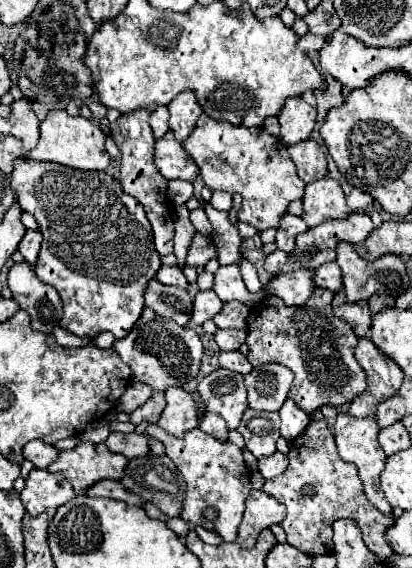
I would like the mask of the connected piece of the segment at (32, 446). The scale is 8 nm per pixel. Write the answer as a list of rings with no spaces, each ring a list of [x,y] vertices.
[[[40,439],[28,441],[28,443],[24,445],[24,451],[22,451],[24,459],[32,461],[34,467],[40,467],[40,469],[46,469],[46,467],[58,457],[58,453],[60,453],[60,451],[58,451],[54,445],[48,445],[48,443],[40,441]]]

